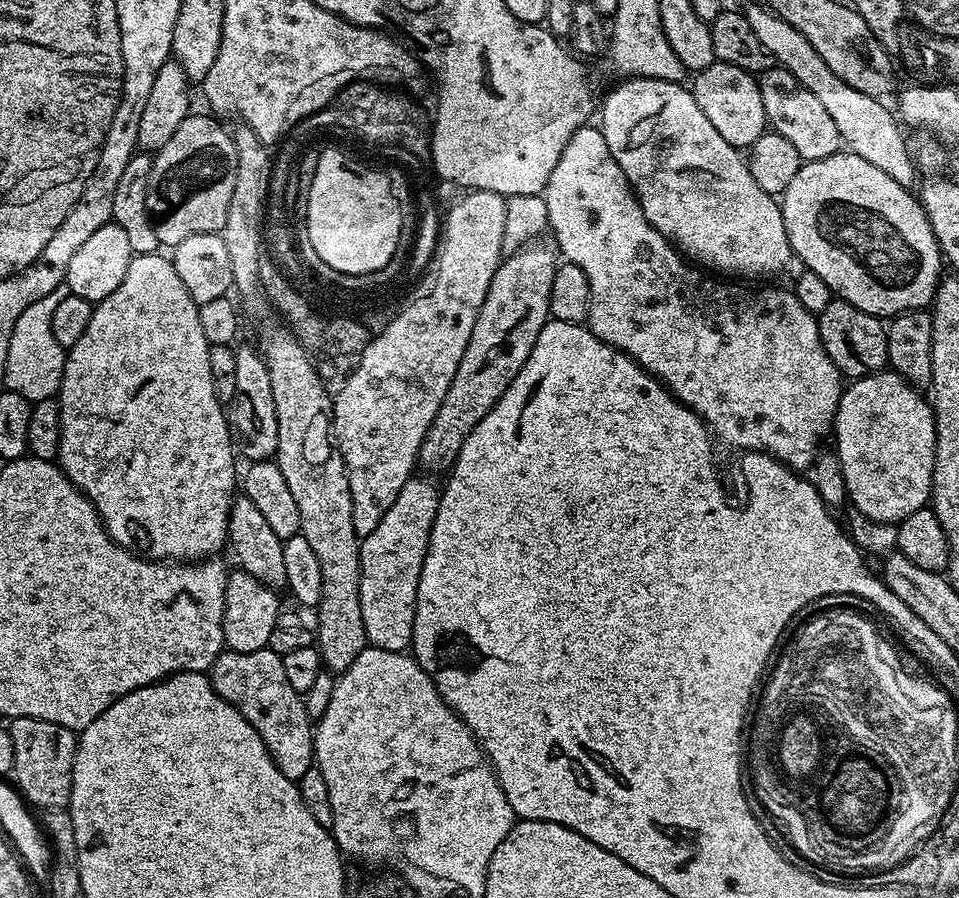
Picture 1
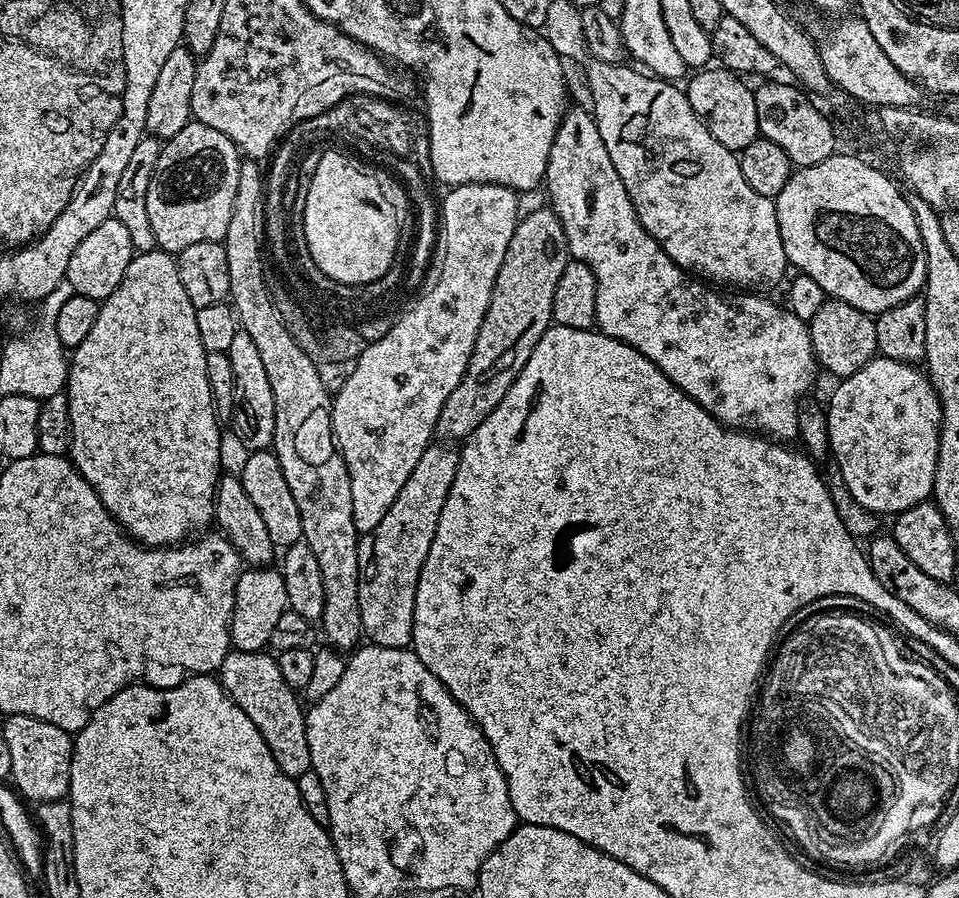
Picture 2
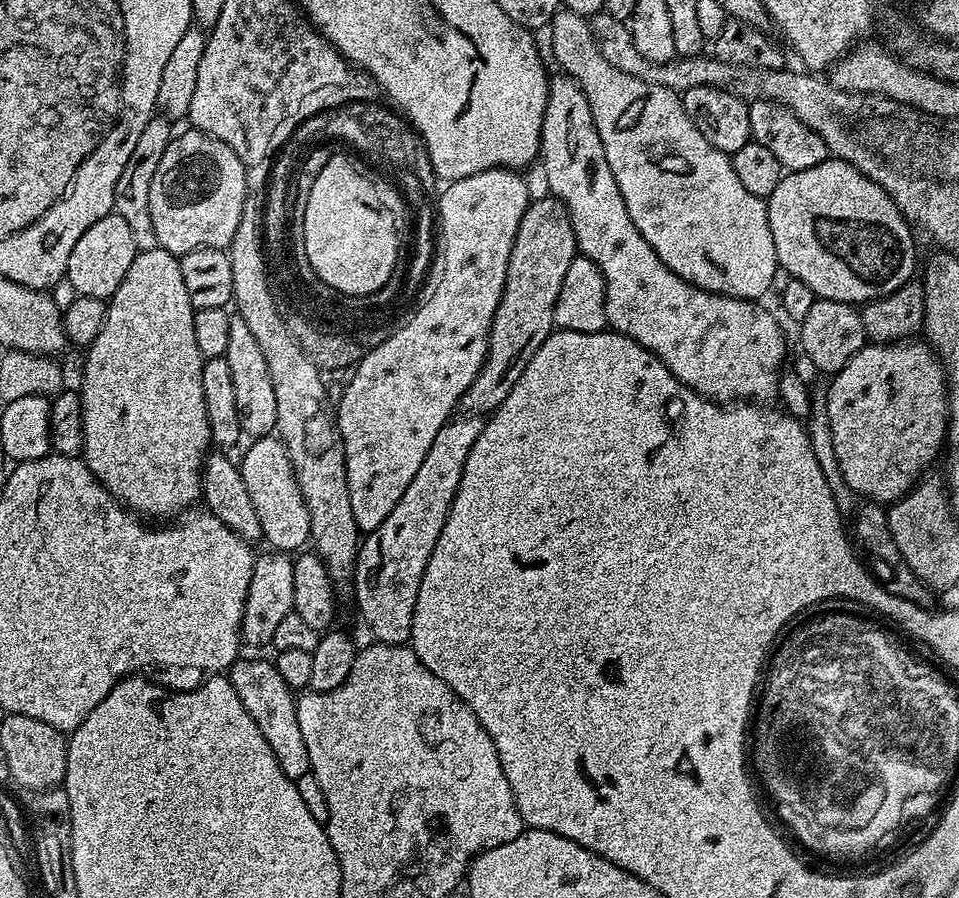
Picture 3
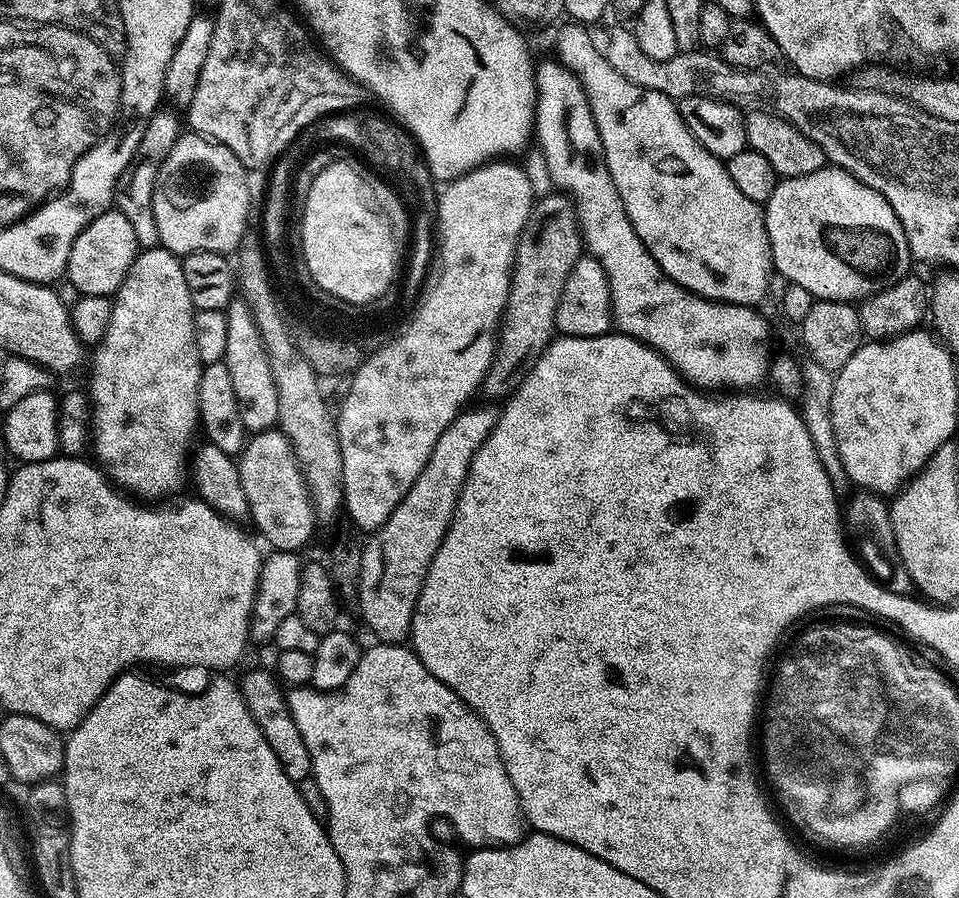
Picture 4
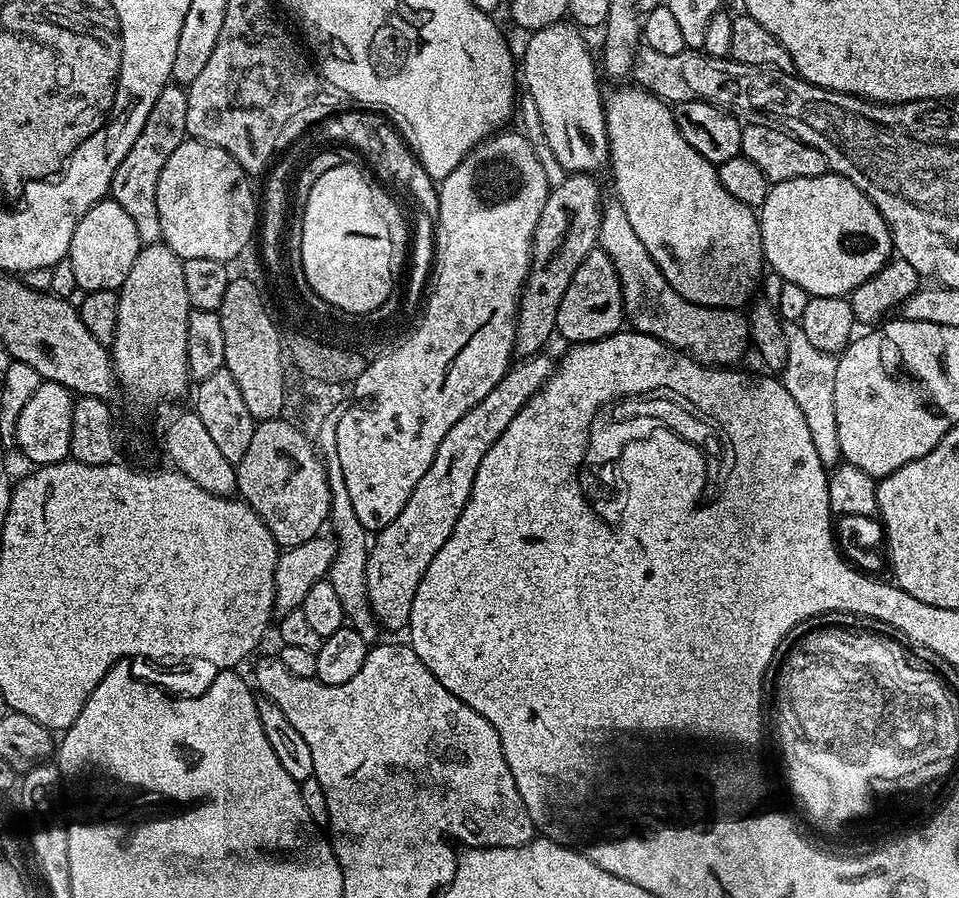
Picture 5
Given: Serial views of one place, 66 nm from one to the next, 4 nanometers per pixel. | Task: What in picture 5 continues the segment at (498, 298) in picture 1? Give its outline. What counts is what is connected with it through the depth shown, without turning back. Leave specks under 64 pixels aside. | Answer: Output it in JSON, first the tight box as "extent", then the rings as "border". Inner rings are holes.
{"extent":[516,172,600,357],"border":[[[578,172],[565,175],[549,191],[546,206],[542,206],[542,214],[538,218],[538,226],[534,226],[532,235],[532,261],[528,267],[528,280],[524,290],[520,293],[520,307],[516,310],[516,347],[517,357],[535,356],[545,351],[544,343],[556,332],[558,306],[562,302],[562,294],[566,294],[566,286],[570,286],[570,278],[574,278],[574,270],[582,266],[582,258],[590,254],[590,250],[597,247],[598,230],[600,229],[600,188],[596,185],[595,175]]]}

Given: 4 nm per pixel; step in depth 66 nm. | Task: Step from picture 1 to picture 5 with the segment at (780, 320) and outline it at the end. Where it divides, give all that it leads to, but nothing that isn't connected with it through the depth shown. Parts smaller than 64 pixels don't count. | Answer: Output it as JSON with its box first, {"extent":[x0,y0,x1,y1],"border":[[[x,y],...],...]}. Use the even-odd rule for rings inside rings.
{"extent":[522,22,750,366],"border":[[[571,22],[551,24],[542,30],[531,33],[527,37],[528,45],[524,48],[524,64],[522,60],[522,84],[527,95],[534,98],[534,106],[538,106],[538,114],[542,118],[542,130],[546,130],[546,142],[550,150],[554,150],[554,158],[560,163],[565,173],[586,172],[599,173],[599,168],[609,163],[608,131],[604,121],[604,101],[600,84],[596,81],[598,64],[592,61],[592,52],[584,41],[585,33]],[[609,200],[609,204],[607,201],[600,210],[598,246],[614,262],[627,323],[635,331],[664,340],[674,348],[687,350],[702,364],[728,366],[736,362],[732,360],[742,359],[744,351],[750,348],[747,319],[739,311],[691,304],[678,295],[658,270],[654,258],[650,258],[650,250],[646,250],[638,234],[634,234],[630,218],[626,218],[626,210],[622,210],[619,200]]]}

